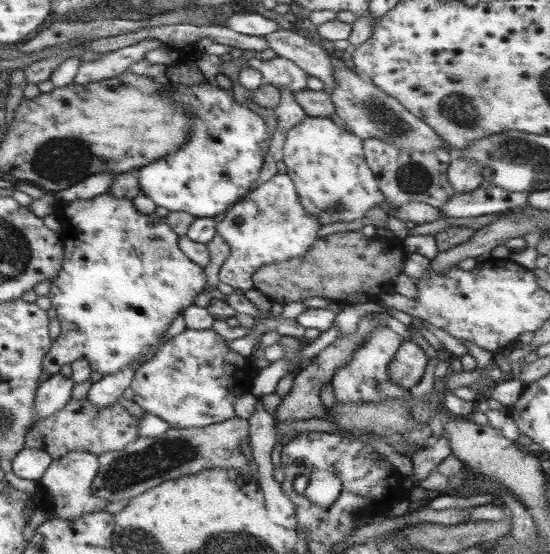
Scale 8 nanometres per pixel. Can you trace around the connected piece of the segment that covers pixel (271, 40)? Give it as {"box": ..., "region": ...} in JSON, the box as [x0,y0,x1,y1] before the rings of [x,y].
{"box":[261,28,334,95],"region":[[[278,28],[275,33],[261,37],[276,56],[293,62],[307,76],[317,78],[323,83],[322,91],[329,95],[334,77],[332,59],[314,40],[307,40],[296,32]]]}

